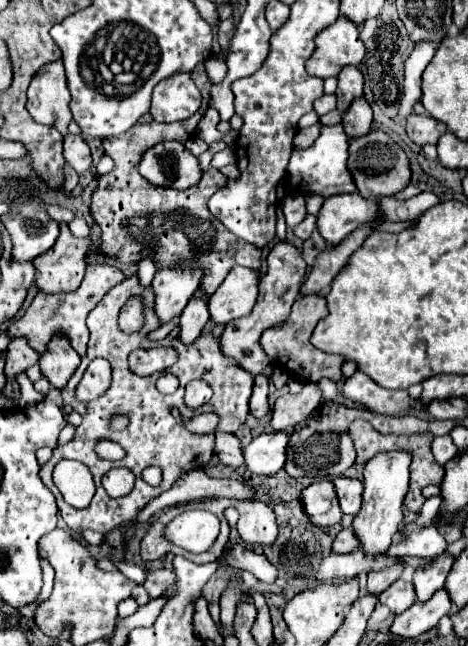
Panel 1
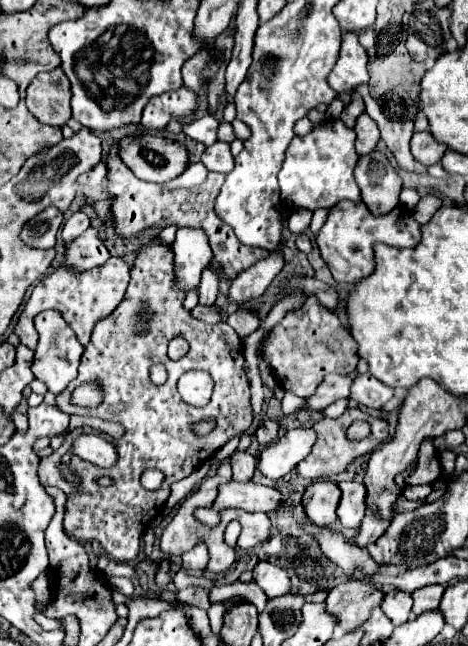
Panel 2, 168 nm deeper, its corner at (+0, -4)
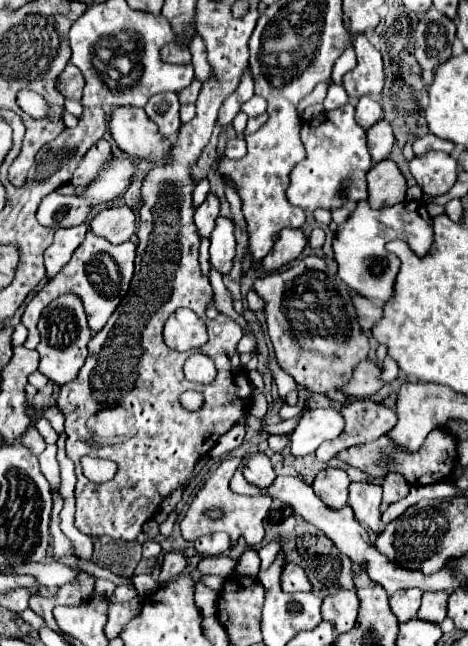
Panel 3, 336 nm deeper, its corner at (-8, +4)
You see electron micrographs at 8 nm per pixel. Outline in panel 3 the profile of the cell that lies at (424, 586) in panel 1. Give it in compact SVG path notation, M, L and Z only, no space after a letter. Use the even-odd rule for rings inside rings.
M423 593L423 603L417 613L417 619L443 623L443 619L447 617L447 599L447 593Z

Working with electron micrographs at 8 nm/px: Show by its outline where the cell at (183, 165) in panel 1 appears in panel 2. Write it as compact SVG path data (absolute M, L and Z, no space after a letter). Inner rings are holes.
M145 135L121 141L123 163L149 183L169 183L189 165L189 155L179 139L165 135Z

